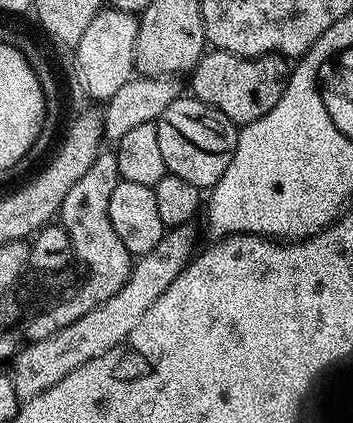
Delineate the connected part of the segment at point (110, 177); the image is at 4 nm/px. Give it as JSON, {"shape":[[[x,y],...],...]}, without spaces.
{"shape":[[[104,150],[96,157],[90,170],[86,170],[86,174],[82,174],[82,178],[78,178],[78,182],[70,186],[70,194],[66,194],[62,202],[58,220],[68,232],[75,259],[84,263],[88,273],[85,274],[84,281],[76,292],[76,300],[60,300],[52,305],[49,303],[47,307],[33,315],[37,316],[32,321],[31,319],[27,321],[29,341],[50,338],[50,334],[62,330],[62,326],[78,322],[78,318],[94,310],[96,304],[100,304],[106,298],[114,298],[114,294],[122,290],[122,286],[132,275],[134,257],[126,250],[126,246],[122,246],[122,238],[114,234],[114,226],[110,222],[110,194],[114,194],[114,186],[120,180],[115,155]]]}

